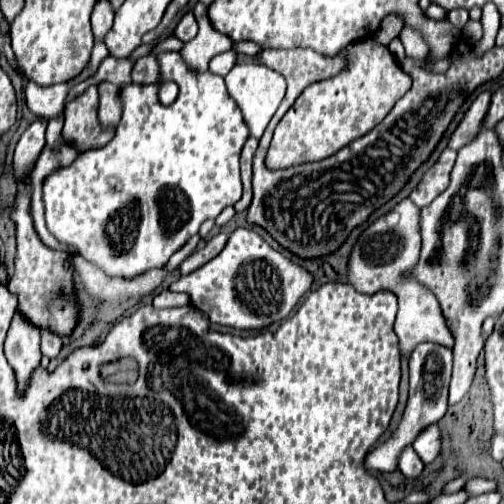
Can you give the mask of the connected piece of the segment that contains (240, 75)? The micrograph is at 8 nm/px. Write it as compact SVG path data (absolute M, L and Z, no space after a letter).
M237 64L233 66L233 70L225 76L225 84L227 84L227 90L231 94L231 98L239 104L243 116L245 116L245 122L249 126L249 132L251 136L255 138L261 138L269 120L273 118L275 110L279 108L283 96L285 96L285 78L281 74L275 74L275 70L263 66L263 64Z

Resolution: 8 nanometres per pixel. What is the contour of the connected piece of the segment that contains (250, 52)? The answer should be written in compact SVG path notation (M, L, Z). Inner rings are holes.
M251 41L239 42L234 45L234 48L237 50L237 52L240 52L253 58L256 57L256 55L259 54L262 50L260 46Z

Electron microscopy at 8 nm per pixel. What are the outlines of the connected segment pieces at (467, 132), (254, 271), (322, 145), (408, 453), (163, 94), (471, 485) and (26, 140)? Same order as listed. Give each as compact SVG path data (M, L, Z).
M489 92L475 94L475 100L471 102L469 112L465 114L465 118L461 120L461 124L457 126L455 134L449 140L449 148L461 150L471 138L477 138L477 134L483 128L483 114L487 114L489 102L491 102L491 94Z
M237 228L219 256L199 270L181 276L169 286L171 292L185 292L191 304L203 312L211 324L237 330L261 330L289 316L303 294L311 288L311 274L275 252L261 236L249 228Z
M375 40L355 42L339 54L347 58L345 68L337 76L315 82L303 90L301 98L297 98L291 110L277 124L265 162L269 170L325 160L355 138L373 130L411 88L411 78L407 78L407 74L395 64L387 46L381 46Z
M405 448L399 460L399 470L405 478L417 478L419 476L419 456L413 454L413 450Z
M164 82L159 88L159 102L166 106L172 104L177 98L178 90L178 86L175 82Z
M471 478L471 480L467 482L465 490L469 490L471 496L475 496L475 494L485 494L485 492L497 490L497 482L495 482L495 480L485 480L485 478Z
M41 118L41 120L35 120L19 138L15 148L15 160L13 160L13 170L17 180L21 180L39 158L45 146L45 130L47 130L47 120Z

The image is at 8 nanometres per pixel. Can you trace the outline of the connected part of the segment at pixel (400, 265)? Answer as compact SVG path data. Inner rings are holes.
M405 198L391 212L387 212L385 216L367 226L367 230L359 236L349 260L349 282L355 290L363 294L377 294L379 290L389 290L397 296L399 310L395 334L399 338L401 354L411 354L411 350L423 340L447 348L453 348L455 342L451 338L451 332L447 330L447 324L443 322L443 314L435 294L431 294L431 290L425 290L423 284L411 278L415 262L419 260L419 250L419 208L409 198Z

